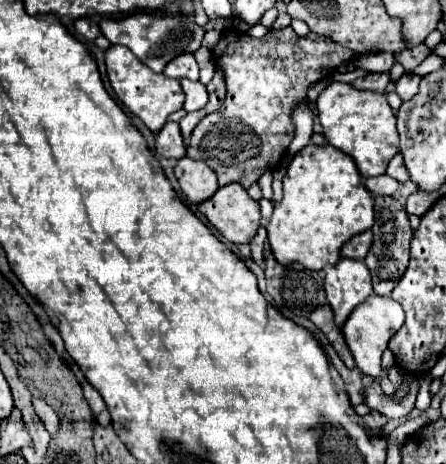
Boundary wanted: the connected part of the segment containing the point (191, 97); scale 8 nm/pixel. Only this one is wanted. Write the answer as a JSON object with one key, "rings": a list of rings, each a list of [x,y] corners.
{"rings":[[[181,79],[183,91],[185,91],[185,111],[197,111],[201,107],[205,107],[207,103],[207,89],[201,81],[189,81],[189,79]]]}

